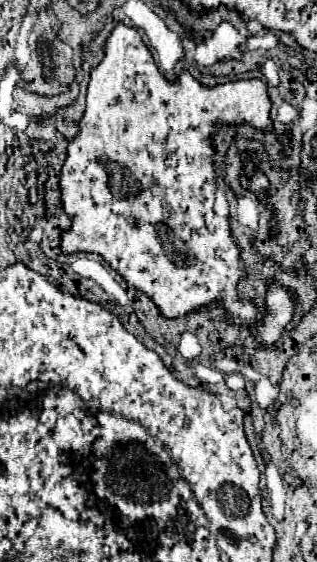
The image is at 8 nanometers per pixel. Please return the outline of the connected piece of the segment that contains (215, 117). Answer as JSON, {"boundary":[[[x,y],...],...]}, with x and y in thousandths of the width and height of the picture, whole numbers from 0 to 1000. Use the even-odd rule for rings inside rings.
{"boundary":[[[372,41],[334,73],[315,116],[284,126],[271,198],[246,215],[252,233],[221,247],[189,304],[189,358],[196,372],[227,390],[227,404],[189,418],[196,450],[271,447],[315,454],[397,504],[416,504],[423,514],[461,521],[530,568],[631,553],[637,546],[700,543],[726,578],[782,578],[820,614],[864,614],[896,582],[921,571],[934,525],[877,507],[877,500],[845,496],[820,546],[801,532],[770,536],[751,528],[751,500],[776,493],[776,475],[763,472],[757,443],[726,418],[726,386],[688,386],[669,372],[681,343],[681,308],[669,297],[675,237],[700,222],[789,222],[808,233],[877,240],[852,212],[852,194],[845,151],[826,141],[763,141],[650,155],[593,126],[574,126],[549,144],[530,144],[498,126],[435,52]]]}

